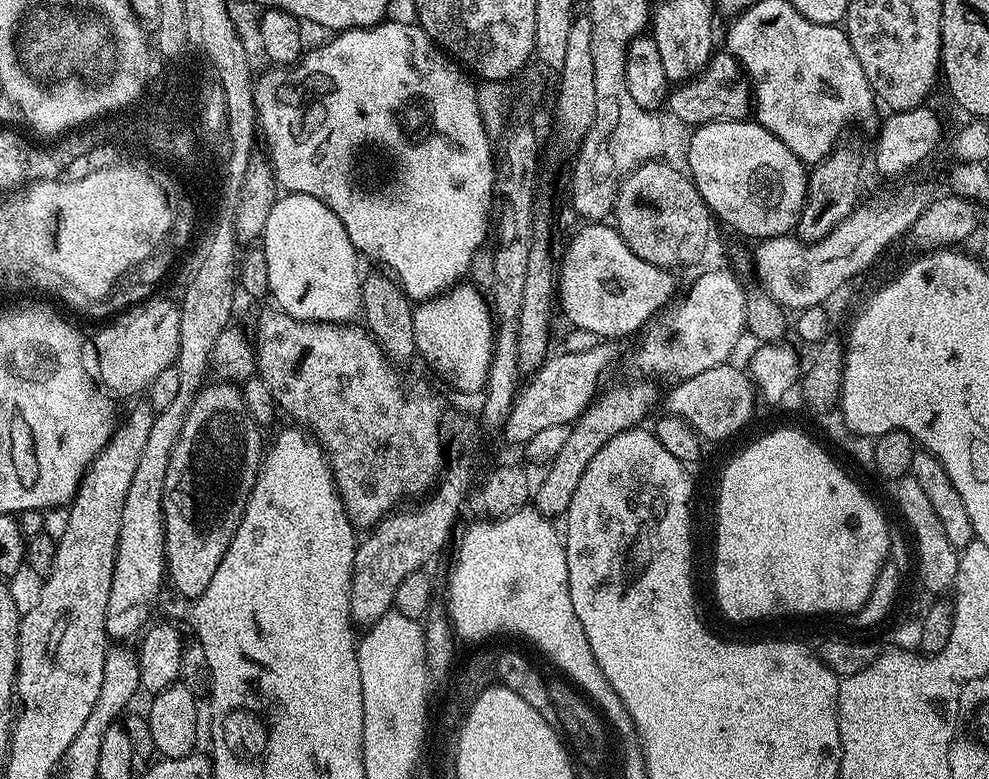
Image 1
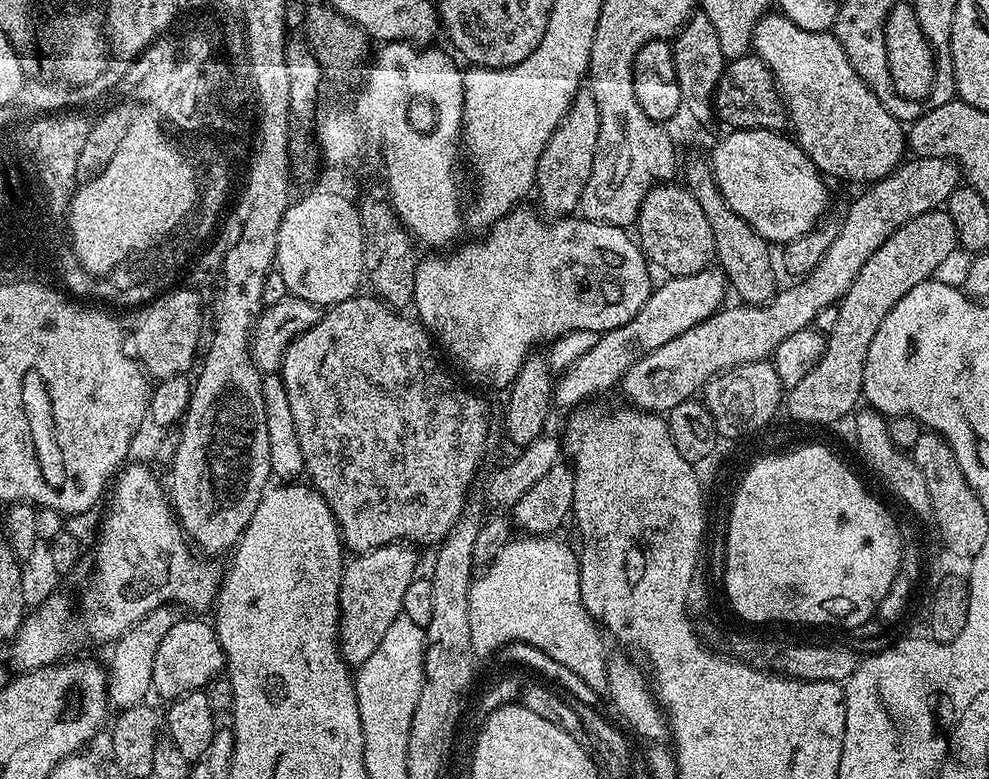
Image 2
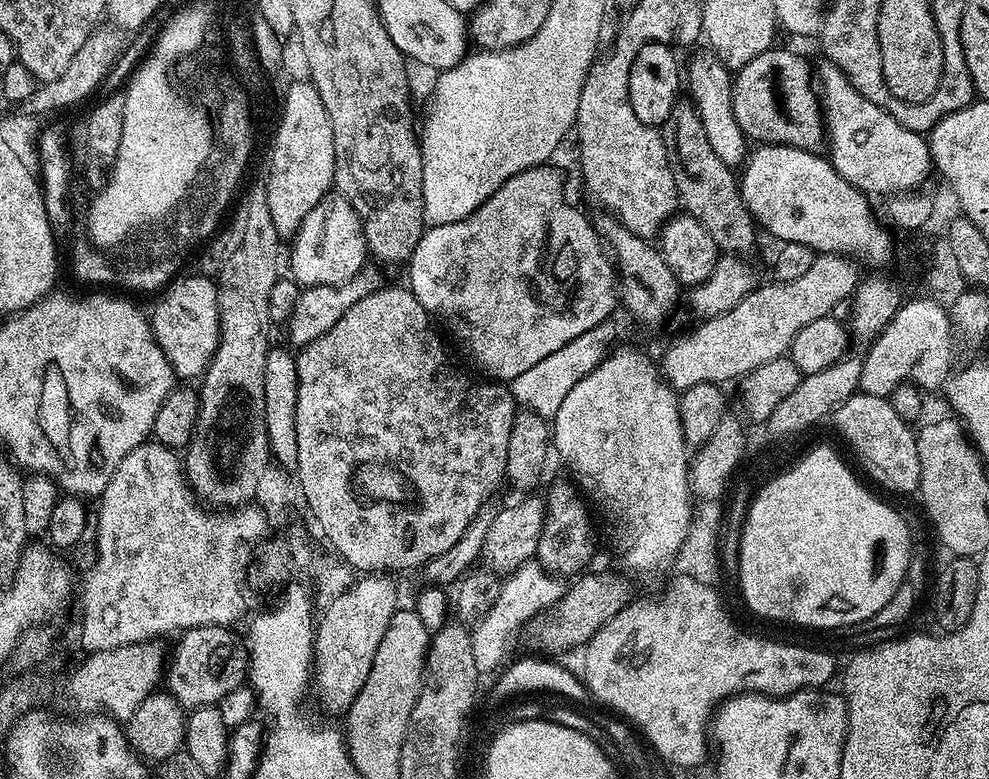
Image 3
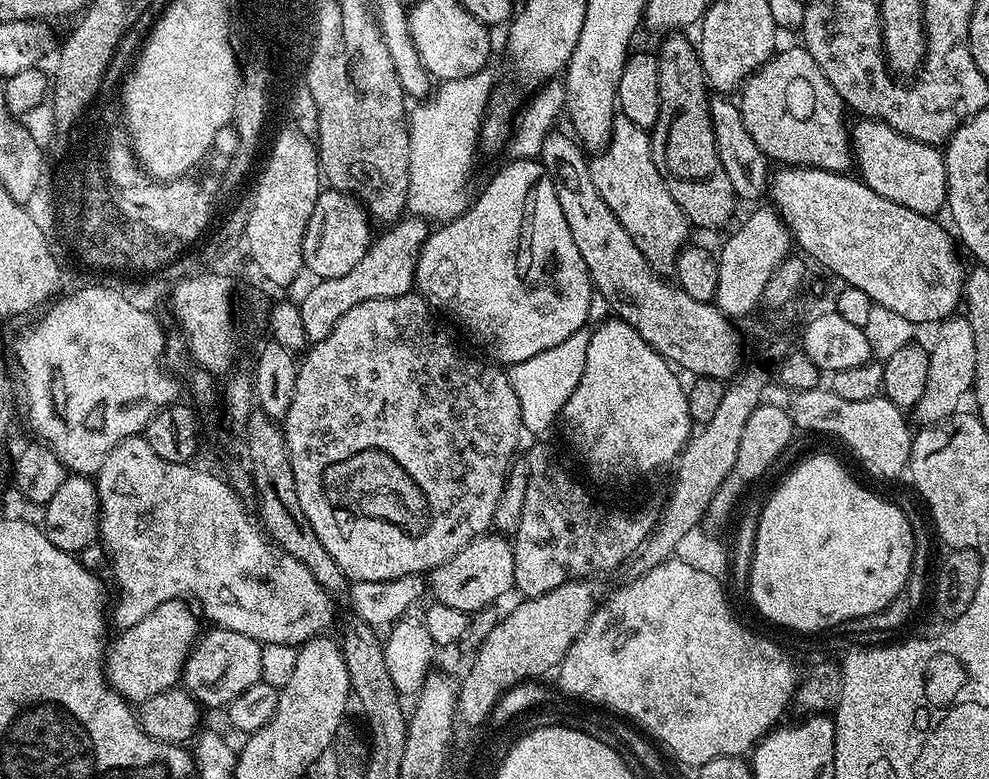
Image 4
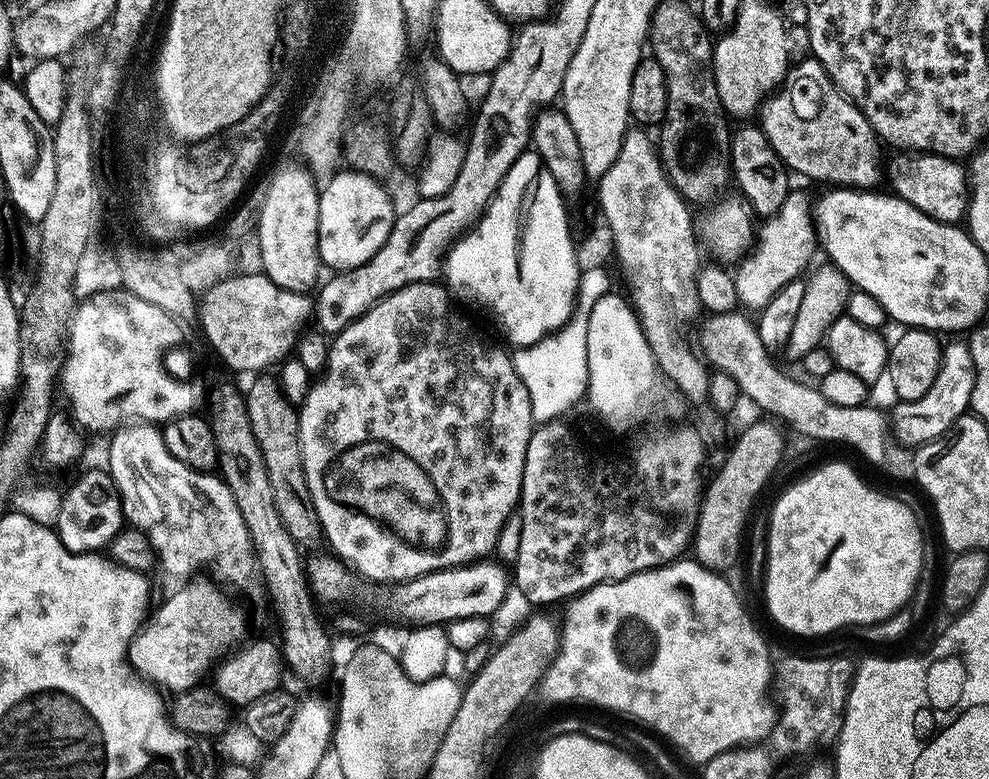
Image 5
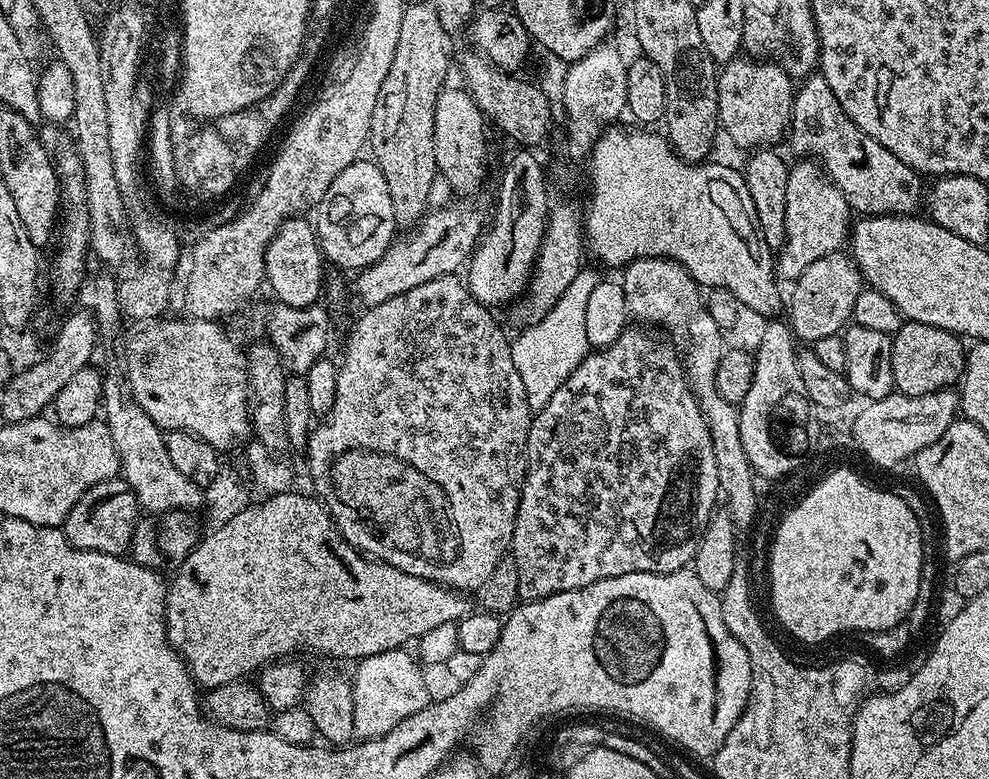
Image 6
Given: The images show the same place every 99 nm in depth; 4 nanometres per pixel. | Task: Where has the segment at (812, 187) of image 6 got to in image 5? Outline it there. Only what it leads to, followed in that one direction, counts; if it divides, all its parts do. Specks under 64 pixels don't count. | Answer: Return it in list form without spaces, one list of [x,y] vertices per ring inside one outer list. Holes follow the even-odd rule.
[[[789,191],[786,202],[782,202],[779,210],[761,224],[764,225],[761,228],[759,225],[754,247],[739,261],[734,272],[740,304],[753,310],[764,308],[766,302],[770,302],[770,298],[774,298],[774,294],[786,286],[786,282],[801,279],[806,272],[804,267],[818,252],[814,204],[812,200],[808,201],[804,192]]]

